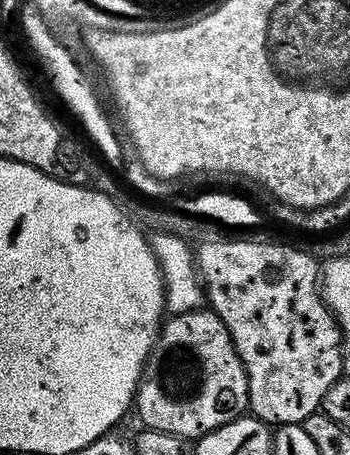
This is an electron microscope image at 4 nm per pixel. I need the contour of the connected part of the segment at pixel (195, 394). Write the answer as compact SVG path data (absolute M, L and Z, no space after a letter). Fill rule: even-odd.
M211 310L177 314L164 326L150 358L136 411L147 430L201 439L212 431L247 416L250 377L226 325Z

